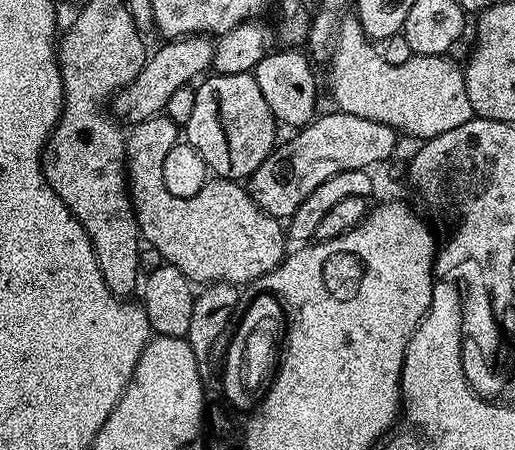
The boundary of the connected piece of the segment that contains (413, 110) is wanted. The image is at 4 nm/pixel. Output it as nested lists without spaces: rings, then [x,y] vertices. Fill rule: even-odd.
[[[345,16],[328,62],[333,104],[352,116],[390,125],[397,132],[418,137],[420,141],[440,136],[475,118],[463,70],[450,60],[442,55],[413,55],[403,65],[387,64],[378,56],[359,19]]]

